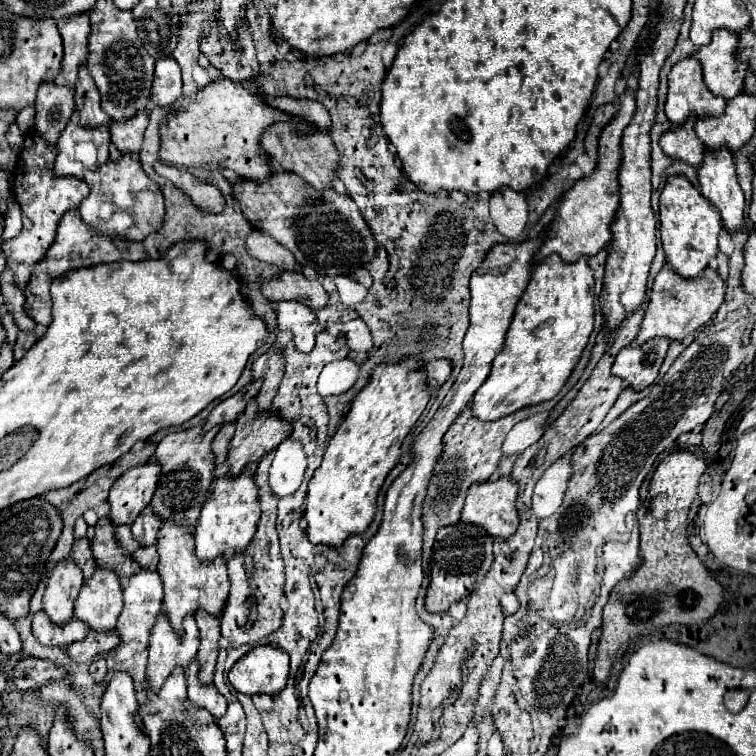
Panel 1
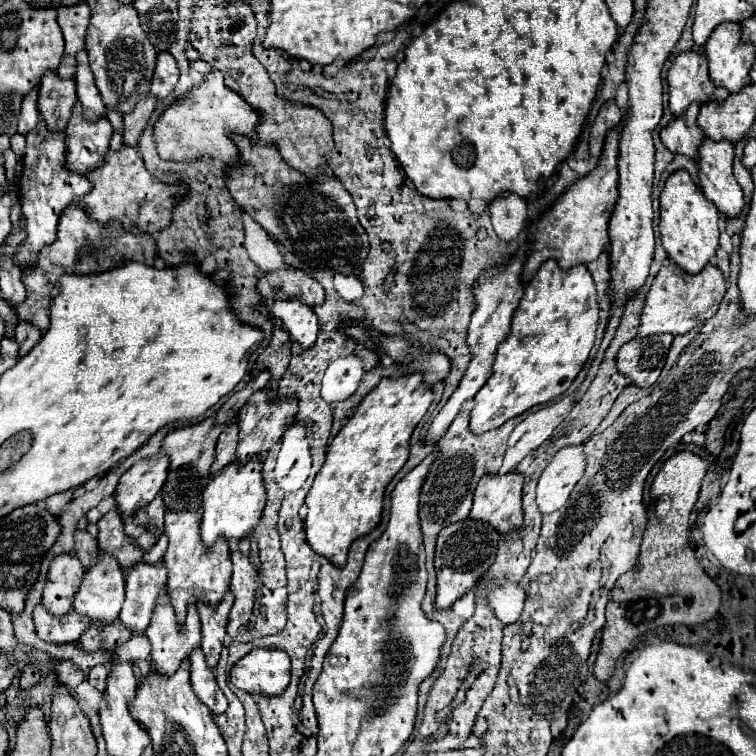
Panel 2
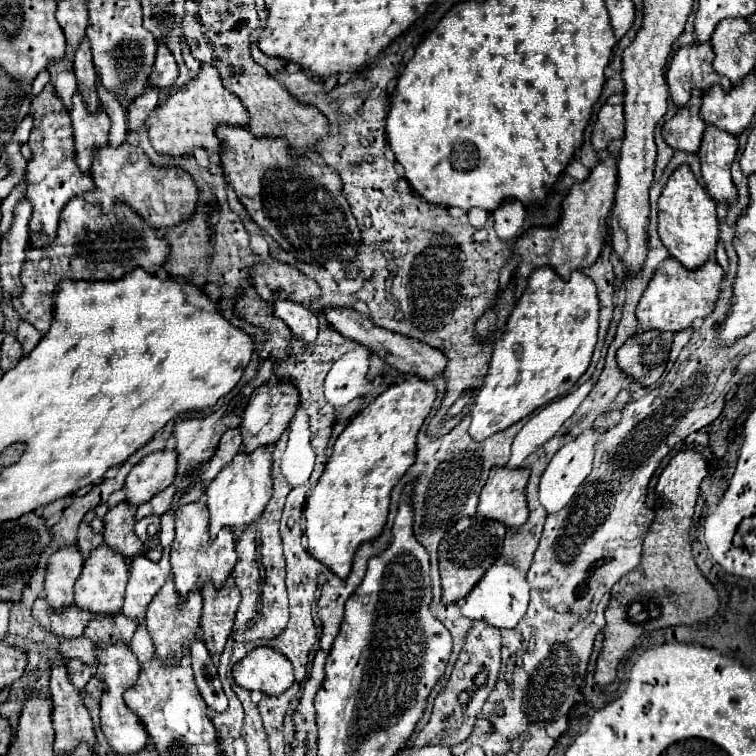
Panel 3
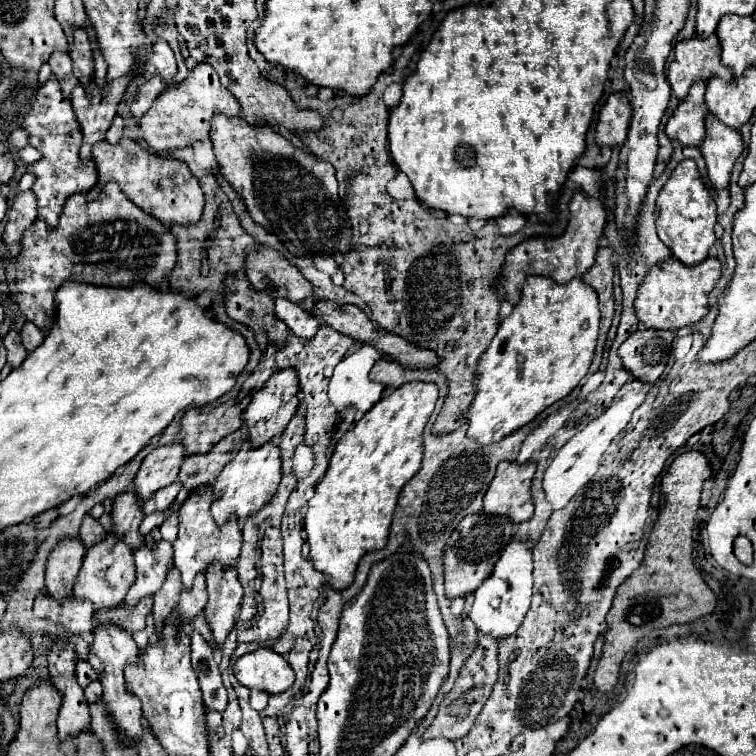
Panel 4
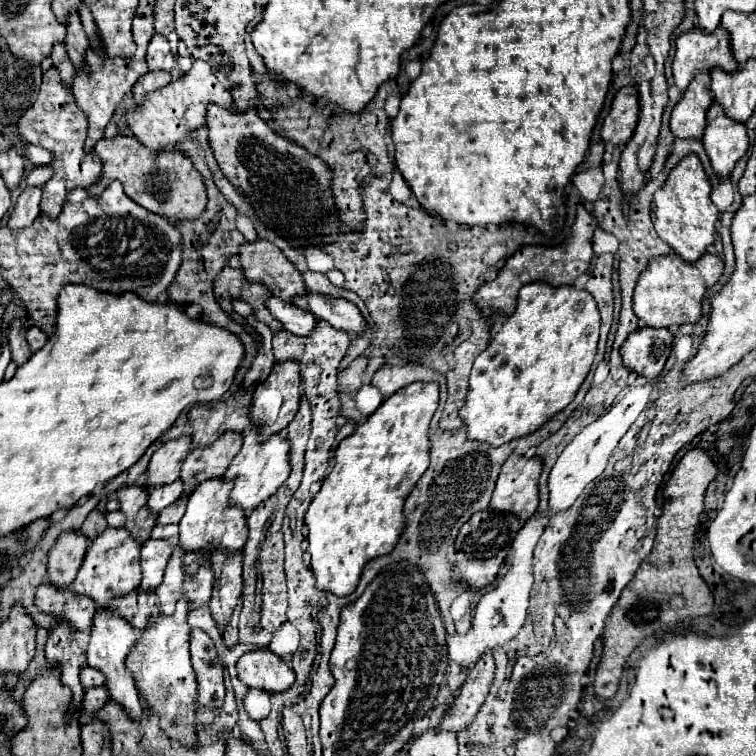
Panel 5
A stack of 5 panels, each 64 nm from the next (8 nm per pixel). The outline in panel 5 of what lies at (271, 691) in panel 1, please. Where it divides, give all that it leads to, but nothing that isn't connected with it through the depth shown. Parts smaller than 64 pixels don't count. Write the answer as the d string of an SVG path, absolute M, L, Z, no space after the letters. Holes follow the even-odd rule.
M268 648L244 654L236 664L236 672L242 684L266 692L284 692L294 684L292 668Z

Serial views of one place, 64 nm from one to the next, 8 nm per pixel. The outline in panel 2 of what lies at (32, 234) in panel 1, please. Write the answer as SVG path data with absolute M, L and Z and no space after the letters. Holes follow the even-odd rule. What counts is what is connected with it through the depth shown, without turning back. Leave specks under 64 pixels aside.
M42 120L34 130L26 134L24 170L18 178L18 200L22 202L26 240L16 248L12 256L16 262L20 262L22 270L26 270L26 266L36 264L40 250L56 240L56 226L64 208L68 208L68 204L80 202L82 196L92 190L92 184L86 180L86 176L68 172L64 168L64 154L64 132L50 132Z

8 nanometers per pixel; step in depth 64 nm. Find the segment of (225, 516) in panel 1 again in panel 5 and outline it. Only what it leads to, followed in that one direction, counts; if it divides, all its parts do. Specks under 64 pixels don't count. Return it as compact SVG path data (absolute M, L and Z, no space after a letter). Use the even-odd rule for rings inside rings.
M252 428L244 436L242 450L236 454L236 458L228 466L226 474L222 476L224 482L232 482L234 484L232 490L230 490L228 502L232 506L240 506L244 512L252 512L252 508L260 506L264 500L268 500L268 496L272 496L284 484L284 480L288 478L288 472L290 472L288 440L282 438L280 434L274 434L272 438L260 442L258 440L258 430Z

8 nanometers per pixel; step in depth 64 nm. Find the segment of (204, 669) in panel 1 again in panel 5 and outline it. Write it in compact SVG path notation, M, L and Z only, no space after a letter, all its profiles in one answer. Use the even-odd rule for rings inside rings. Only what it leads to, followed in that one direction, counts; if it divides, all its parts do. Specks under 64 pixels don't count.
M220 550L212 554L214 588L210 600L210 614L220 632L232 618L232 612L242 594L242 554L224 556Z

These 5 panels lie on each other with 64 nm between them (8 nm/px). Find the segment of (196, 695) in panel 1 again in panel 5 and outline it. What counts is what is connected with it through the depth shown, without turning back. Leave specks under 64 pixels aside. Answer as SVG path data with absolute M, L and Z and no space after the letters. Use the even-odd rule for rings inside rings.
M200 628L190 632L190 654L192 668L198 680L198 702L200 706L220 708L224 704L226 688L222 682L222 662L208 634Z

